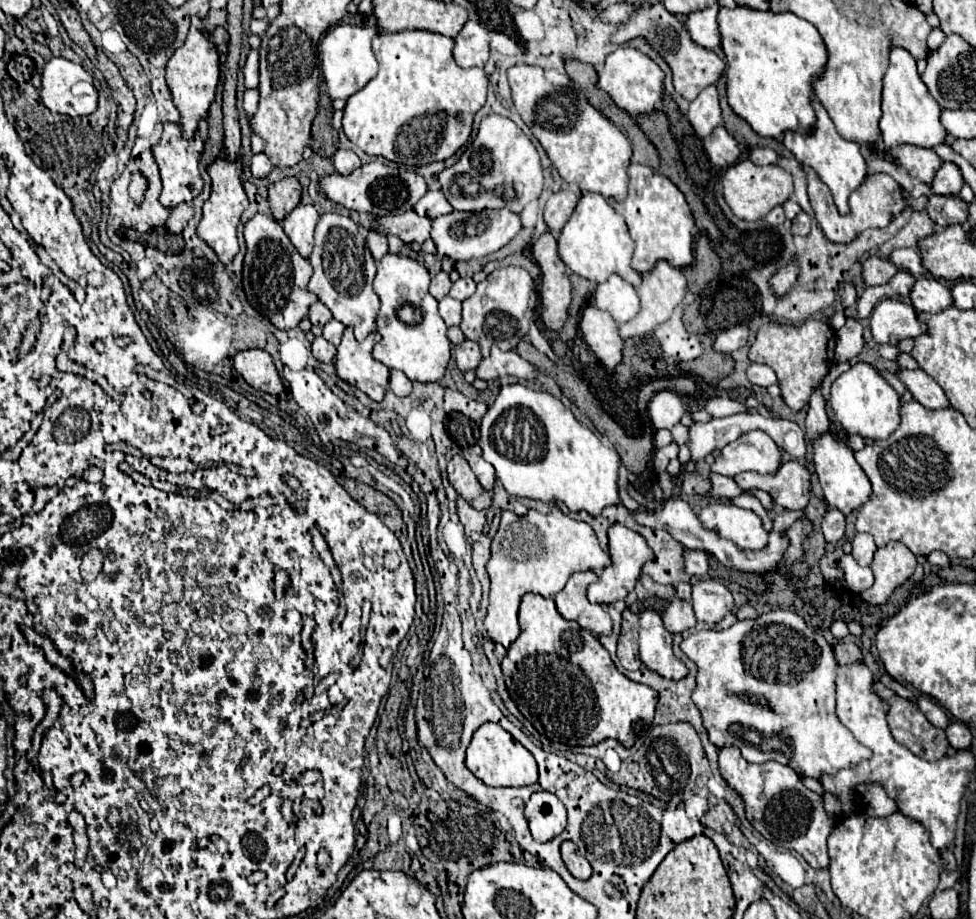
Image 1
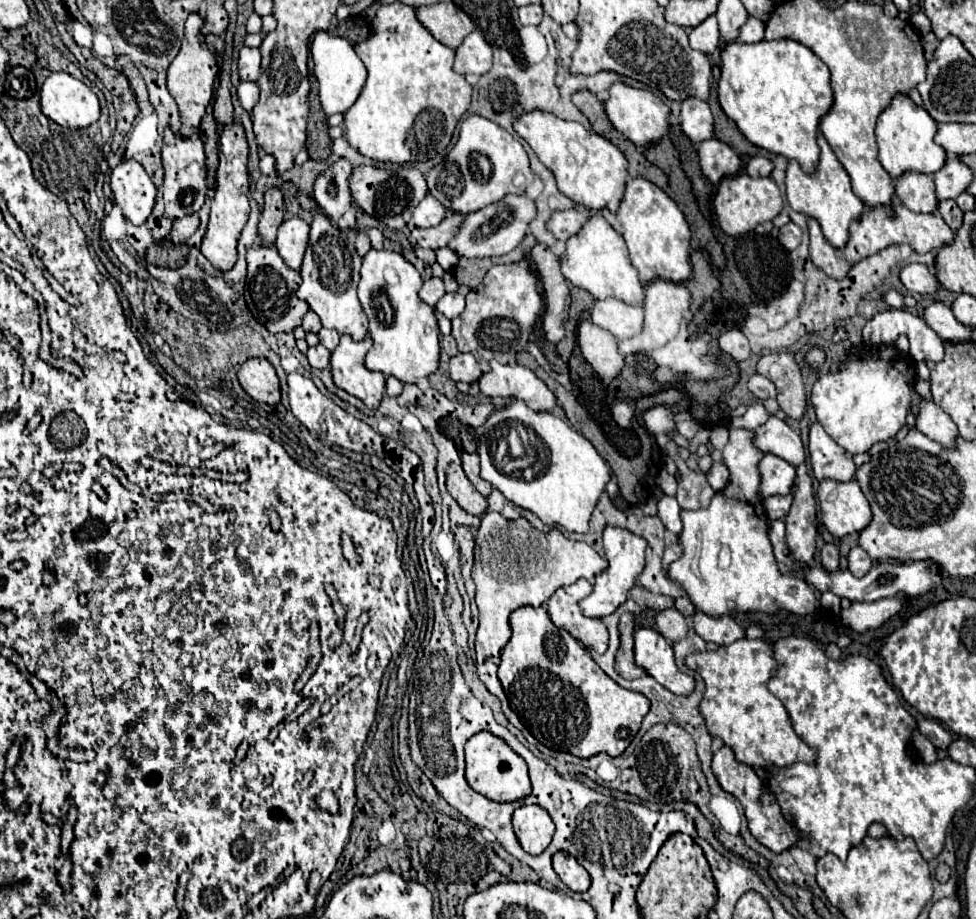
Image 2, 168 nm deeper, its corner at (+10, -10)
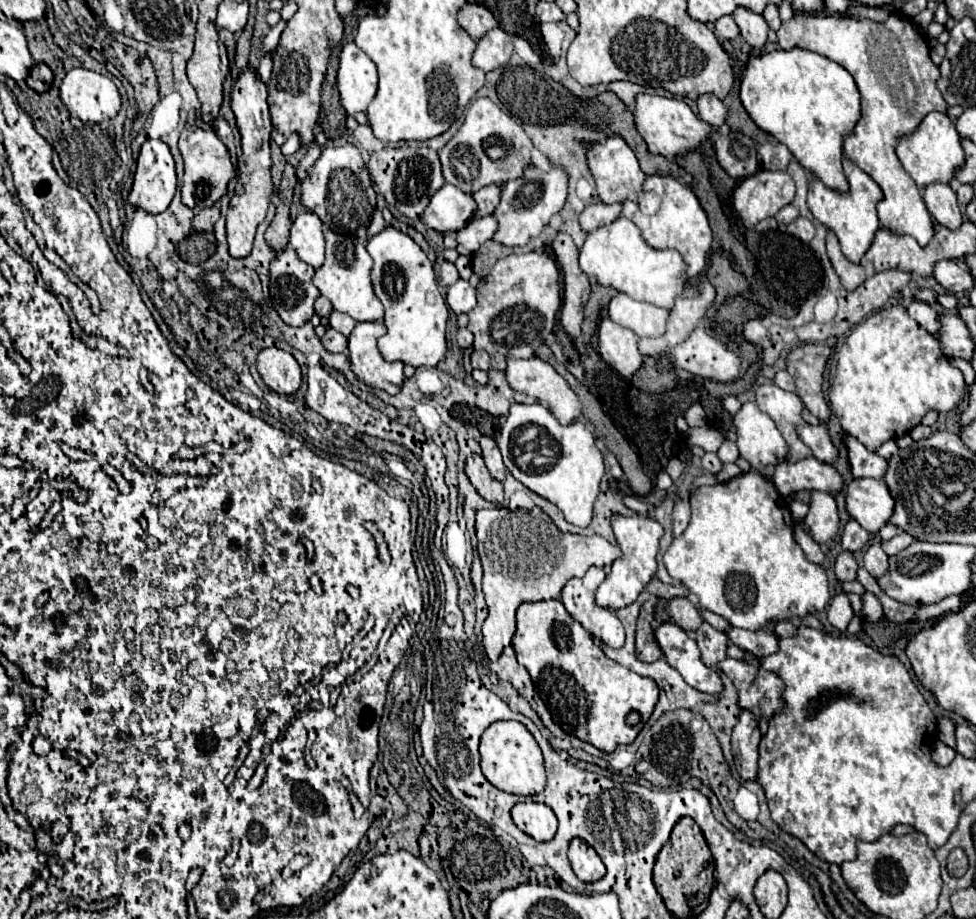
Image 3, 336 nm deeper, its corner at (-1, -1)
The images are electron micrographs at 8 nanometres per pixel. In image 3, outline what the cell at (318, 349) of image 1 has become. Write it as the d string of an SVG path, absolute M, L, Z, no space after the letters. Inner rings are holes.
M328 328L326 336L322 338L322 344L328 352L348 352L348 338L340 332L336 332L334 328Z

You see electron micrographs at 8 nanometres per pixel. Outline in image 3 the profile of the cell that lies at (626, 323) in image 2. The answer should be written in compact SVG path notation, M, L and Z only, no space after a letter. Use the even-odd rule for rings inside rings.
M628 294L614 296L608 312L616 324L634 330L638 336L662 336L666 332L668 312L654 304L638 302Z

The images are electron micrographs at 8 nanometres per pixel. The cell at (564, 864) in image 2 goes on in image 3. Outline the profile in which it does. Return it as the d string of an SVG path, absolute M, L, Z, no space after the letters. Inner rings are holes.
M574 838L570 842L568 858L570 858L574 874L584 882L596 882L606 874L606 866L596 854L596 850L580 838Z

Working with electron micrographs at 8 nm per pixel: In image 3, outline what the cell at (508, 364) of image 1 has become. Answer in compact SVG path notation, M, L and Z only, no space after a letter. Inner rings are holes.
M538 356L530 358L530 360L516 360L516 358L508 358L508 368L506 368L506 380L508 384L516 390L516 392L524 392L528 396L538 398L538 402L546 404L550 408L550 412L554 412L554 416L558 418L558 422L562 422L564 426L568 426L570 422L582 418L582 406L578 396L572 392L572 388L568 386L568 382L544 360L540 360Z

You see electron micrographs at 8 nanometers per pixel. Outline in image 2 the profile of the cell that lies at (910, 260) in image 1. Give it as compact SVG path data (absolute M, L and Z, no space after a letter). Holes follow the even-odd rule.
M907 263L901 267L899 273L901 283L907 287L909 293L933 293L939 289L939 283L933 275L933 271L921 263Z

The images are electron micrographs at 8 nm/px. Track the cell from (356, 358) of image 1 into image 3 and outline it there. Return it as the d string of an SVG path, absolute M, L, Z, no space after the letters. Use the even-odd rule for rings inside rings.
M358 322L348 336L352 372L368 386L386 390L388 394L398 394L404 382L404 364L386 362L378 352L378 338L386 334L382 322Z

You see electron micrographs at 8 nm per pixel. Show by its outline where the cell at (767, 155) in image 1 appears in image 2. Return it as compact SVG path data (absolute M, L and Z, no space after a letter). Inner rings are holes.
M751 157L751 161L747 163L745 171L751 175L751 177L761 177L761 175L771 175L773 171L773 163L765 157Z

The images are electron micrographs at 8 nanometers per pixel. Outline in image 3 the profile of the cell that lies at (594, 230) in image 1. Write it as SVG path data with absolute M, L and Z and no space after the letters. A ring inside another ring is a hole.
M620 216L610 226L602 226L588 234L580 250L580 268L588 278L600 286L616 288L632 296L634 300L672 310L676 298L696 298L698 284L690 282L686 276L686 262L678 250L654 250L642 238L642 232L634 222Z

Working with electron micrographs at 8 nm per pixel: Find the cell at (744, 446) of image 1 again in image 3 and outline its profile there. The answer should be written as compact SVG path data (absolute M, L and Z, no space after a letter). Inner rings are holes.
M806 458L796 464L780 462L774 472L774 486L782 496L798 490L820 490L828 494L838 494L844 490L844 478L840 472L816 458Z

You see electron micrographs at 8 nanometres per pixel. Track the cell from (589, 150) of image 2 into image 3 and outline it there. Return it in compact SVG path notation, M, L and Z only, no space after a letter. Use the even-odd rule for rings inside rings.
M620 136L608 138L606 142L592 144L588 148L588 166L590 166L590 172L596 180L598 196L604 204L636 200L638 194L642 192L642 184L646 180L646 174L640 170L640 164L638 164L634 152L630 150L630 146Z

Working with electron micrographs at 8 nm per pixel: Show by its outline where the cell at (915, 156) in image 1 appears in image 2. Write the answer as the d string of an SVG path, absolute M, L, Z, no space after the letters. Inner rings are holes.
M907 171L907 175L901 175L895 183L895 193L899 201L915 211L915 213L931 213L937 209L937 197L935 197L935 187L933 187L933 177Z

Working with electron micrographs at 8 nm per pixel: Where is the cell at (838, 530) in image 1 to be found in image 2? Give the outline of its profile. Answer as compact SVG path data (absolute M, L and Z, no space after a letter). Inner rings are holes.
M825 543L821 547L821 563L827 571L833 571L839 567L839 551L835 543Z

